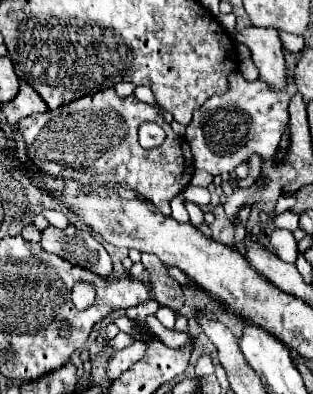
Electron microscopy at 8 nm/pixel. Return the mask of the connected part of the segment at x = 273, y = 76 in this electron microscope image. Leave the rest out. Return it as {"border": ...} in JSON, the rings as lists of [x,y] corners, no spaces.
{"border":[[[250,27],[234,33],[234,39],[250,47],[252,59],[264,83],[268,83],[274,91],[282,91],[282,87],[288,87],[288,67],[276,29]]]}

